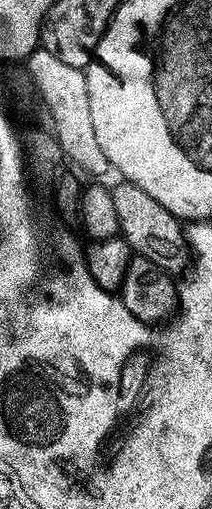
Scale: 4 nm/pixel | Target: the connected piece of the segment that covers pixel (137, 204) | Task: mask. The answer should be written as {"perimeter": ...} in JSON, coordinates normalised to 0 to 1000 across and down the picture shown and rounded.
{"perimeter":[[[575,352],[547,358],[547,363],[519,365],[524,397],[552,422],[561,458],[599,472],[623,499],[717,507],[774,532],[854,527],[863,513],[844,505],[887,503],[892,489],[873,479],[873,450],[849,428],[778,415],[778,407],[759,407],[759,399],[741,399],[741,391],[703,383],[703,375],[665,375],[646,360]]]}

